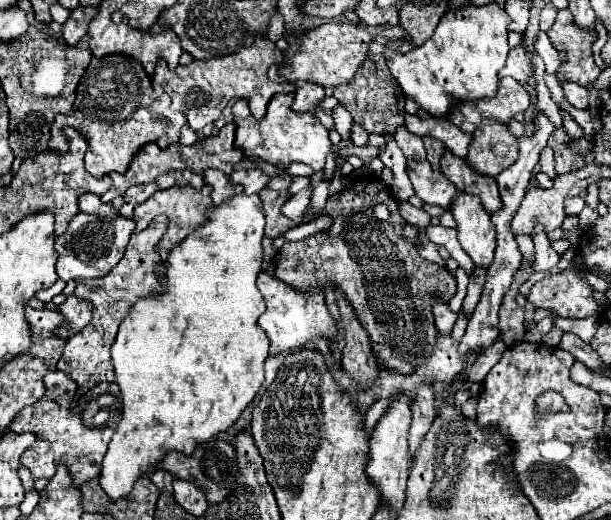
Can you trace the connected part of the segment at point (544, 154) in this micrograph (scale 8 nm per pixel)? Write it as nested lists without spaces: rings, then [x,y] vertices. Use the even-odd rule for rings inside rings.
[[[545,147],[545,149],[541,151],[539,165],[541,165],[541,171],[547,173],[551,179],[557,177],[557,173],[555,173],[555,155],[553,155],[553,149],[551,149],[551,147]]]

